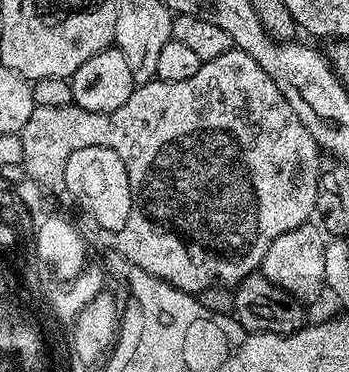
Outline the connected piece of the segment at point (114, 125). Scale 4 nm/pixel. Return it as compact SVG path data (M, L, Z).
M235 47L226 51L226 55L218 55L218 59L203 62L198 72L190 75L190 79L181 81L157 79L145 85L135 86L130 99L126 99L126 103L122 103L122 107L118 107L118 111L95 113L79 109L73 104L66 107L37 105L30 115L30 119L26 119L26 127L20 130L19 134L22 139L22 155L24 156L23 172L28 172L38 184L53 189L57 199L69 210L74 211L77 218L80 218L90 208L90 201L89 198L81 196L76 201L72 199L72 193L68 189L73 182L66 176L68 175L68 163L74 157L76 149L82 151L82 149L86 149L86 145L92 145L92 141L102 143L102 145L104 143L112 145L126 159L128 171L130 171L132 195L138 195L139 199L134 199L130 221L126 221L126 225L122 225L122 231L120 229L116 229L116 231L102 229L96 221L96 229L86 229L87 236L92 241L101 241L108 249L118 251L118 255L126 255L126 259L130 259L130 263L142 267L142 271L170 283L183 293L198 295L215 285L229 287L239 285L242 279L246 279L251 273L259 270L266 251L270 251L270 243L274 243L274 239L278 239L278 235L286 235L286 231L294 231L294 227L309 224L316 213L322 160L321 150L318 148L316 140L310 135L310 131L306 131L306 127L302 127L302 119L298 119L298 115L294 115L294 107L290 107L290 103L286 103L282 91L278 91L274 79L270 79L270 75L266 75L266 71L262 71L262 67L258 67L258 63L254 63L254 59L250 59L250 55L246 51Z

